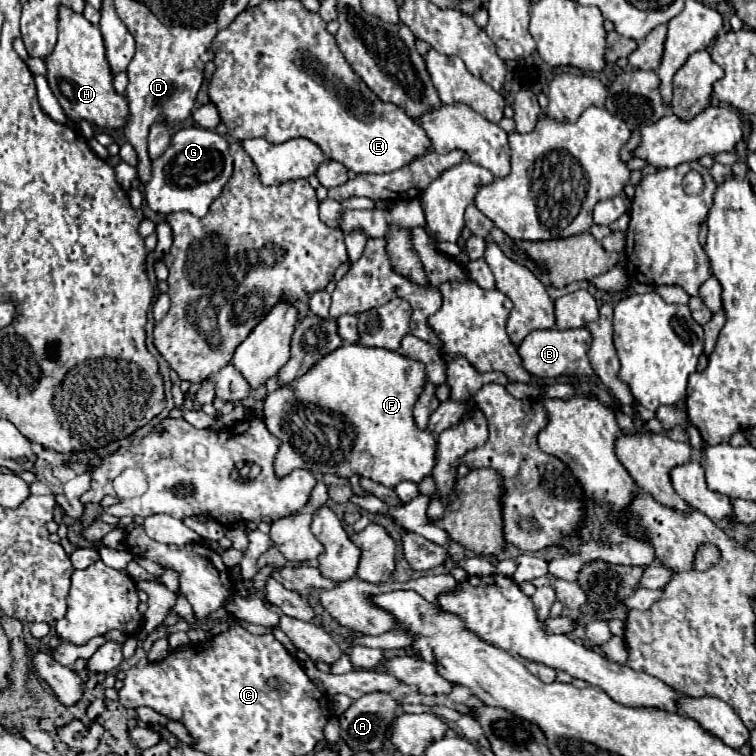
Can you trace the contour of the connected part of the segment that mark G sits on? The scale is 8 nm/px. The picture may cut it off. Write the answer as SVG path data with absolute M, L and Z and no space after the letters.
M183 128L179 130L171 146L163 156L151 164L151 180L145 184L145 200L153 212L191 212L193 216L205 216L211 202L219 196L219 190L227 184L233 172L233 158L229 154L229 142L225 136L207 128Z

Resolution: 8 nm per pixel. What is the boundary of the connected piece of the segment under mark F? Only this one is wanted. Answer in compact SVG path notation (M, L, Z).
M343 344L331 354L323 356L313 368L291 384L279 386L269 392L263 406L263 420L267 430L281 442L275 456L275 476L285 478L293 470L311 470L315 476L333 474L339 478L349 478L353 474L371 478L389 488L411 478L421 482L433 472L435 466L435 438L415 426L413 404L421 396L425 386L425 366L417 360L405 358L399 352L385 348L369 348L363 344Z

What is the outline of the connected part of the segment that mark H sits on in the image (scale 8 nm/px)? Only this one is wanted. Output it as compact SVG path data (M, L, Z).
M63 6L59 10L59 40L45 58L47 80L71 120L87 120L101 128L121 128L127 124L127 100L113 88L113 72L105 58L105 44L99 26L91 24L83 14Z

